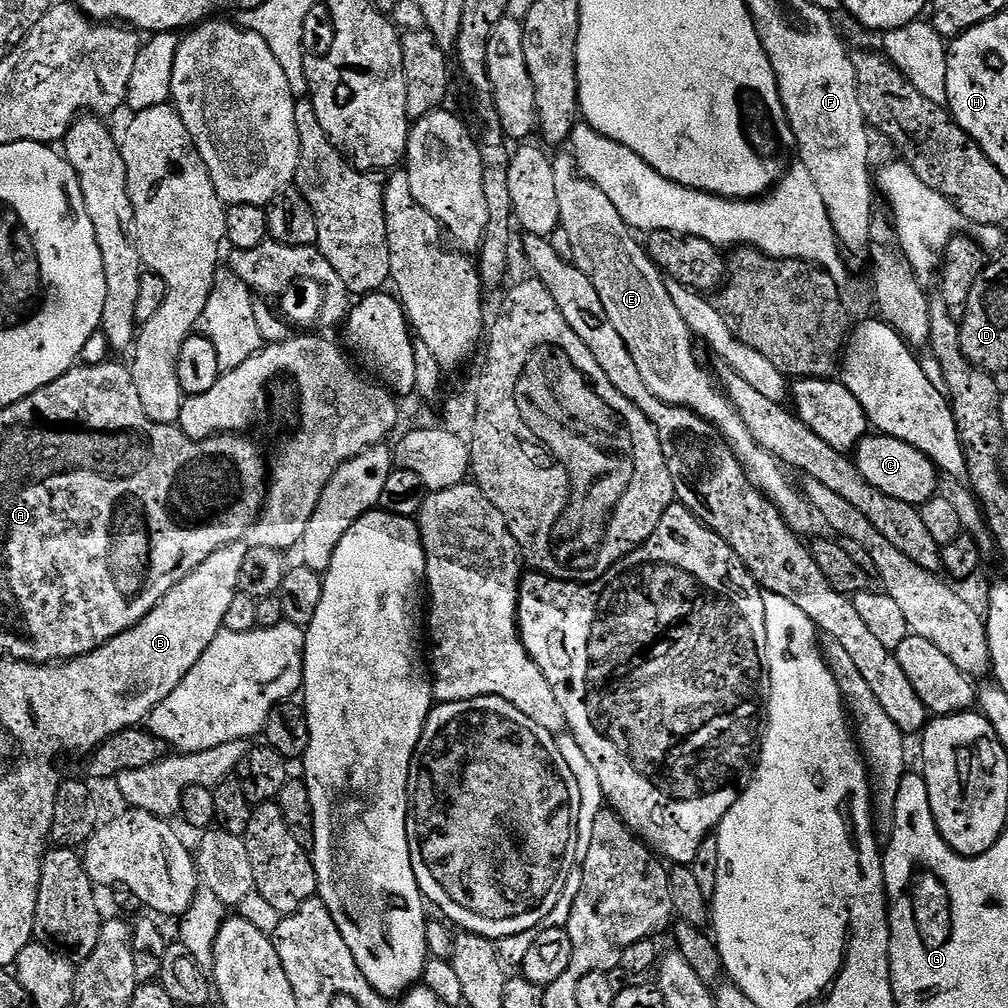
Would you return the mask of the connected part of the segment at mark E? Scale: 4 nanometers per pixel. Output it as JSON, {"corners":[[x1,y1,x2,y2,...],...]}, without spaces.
{"corners":[[553,155,552,165,554,166,554,187,558,194,560,227,566,230,567,236,570,237,571,247,574,249,571,261,578,266,578,270,582,270,582,274,586,274,586,278,590,278,590,282,594,282,594,290,598,290,598,298,602,298,602,306,606,306,606,315,610,318,610,322,614,322,614,330,622,334,622,342,626,342,626,350,630,350,630,358,634,358,638,371,642,374,642,382,646,382,646,386,650,386,652,393,662,402,672,404,676,408,689,408,702,419,710,421,734,450,734,454,740,460,740,465,744,467,745,476,748,476,753,486,780,511,786,526,790,526,790,530,801,538,811,537,812,527,818,524,812,505,805,498,803,491,797,485,795,488,788,481,789,473,780,460,774,458,774,454,762,450,758,442,754,442,754,437,750,434,746,422,742,422,742,414,738,414,738,410,730,402,724,389,720,387,717,377,711,376,700,365,700,360,696,357,697,341,686,326,686,322,682,322,682,314,678,314,678,309,674,307,665,277,648,256,647,247,641,241,640,244,636,241,637,233,628,227,622,214,618,214,614,202,610,202,610,198,606,198,606,194,602,194,602,190,598,190,594,182,590,182,580,173,575,156]]}

